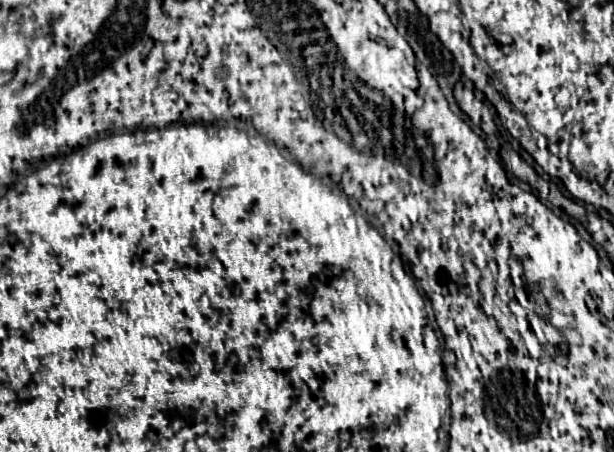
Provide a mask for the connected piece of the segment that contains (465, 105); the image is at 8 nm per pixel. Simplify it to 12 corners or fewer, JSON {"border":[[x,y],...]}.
{"border":[[457,81],[453,95],[460,109],[479,126],[483,103]]}

